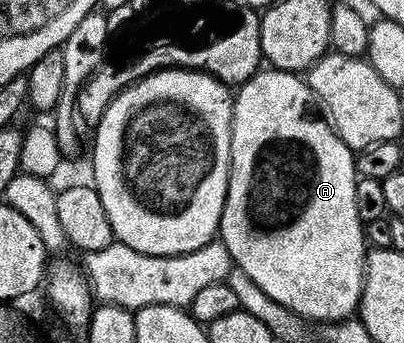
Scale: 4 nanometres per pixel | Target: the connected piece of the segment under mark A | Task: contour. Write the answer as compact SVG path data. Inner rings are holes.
M262 68L246 82L241 83L233 99L233 127L231 128L231 160L229 161L229 183L227 196L221 213L220 241L224 242L232 265L242 269L247 276L256 279L259 288L281 305L300 314L306 320L318 324L338 323L348 319L361 305L361 289L365 283L365 256L367 239L363 229L363 218L357 215L357 182L359 175L354 151L343 144L341 137L328 121L312 118L313 89L304 77L287 70Z

